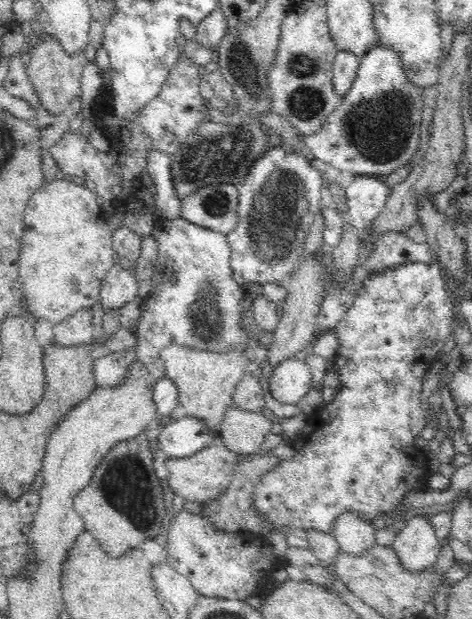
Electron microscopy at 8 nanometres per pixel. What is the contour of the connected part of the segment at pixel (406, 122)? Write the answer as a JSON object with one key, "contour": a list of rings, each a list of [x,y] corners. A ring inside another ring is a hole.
{"contour":[[[377,43],[369,49],[360,60],[357,77],[349,89],[341,97],[341,104],[325,119],[325,123],[315,133],[304,136],[303,144],[309,148],[312,157],[320,159],[329,166],[341,172],[351,171],[361,176],[387,176],[409,163],[415,151],[419,149],[421,141],[421,119],[423,119],[423,105],[425,100],[421,96],[423,89],[417,87],[404,72],[404,65],[398,53],[392,49],[385,49]]]}

